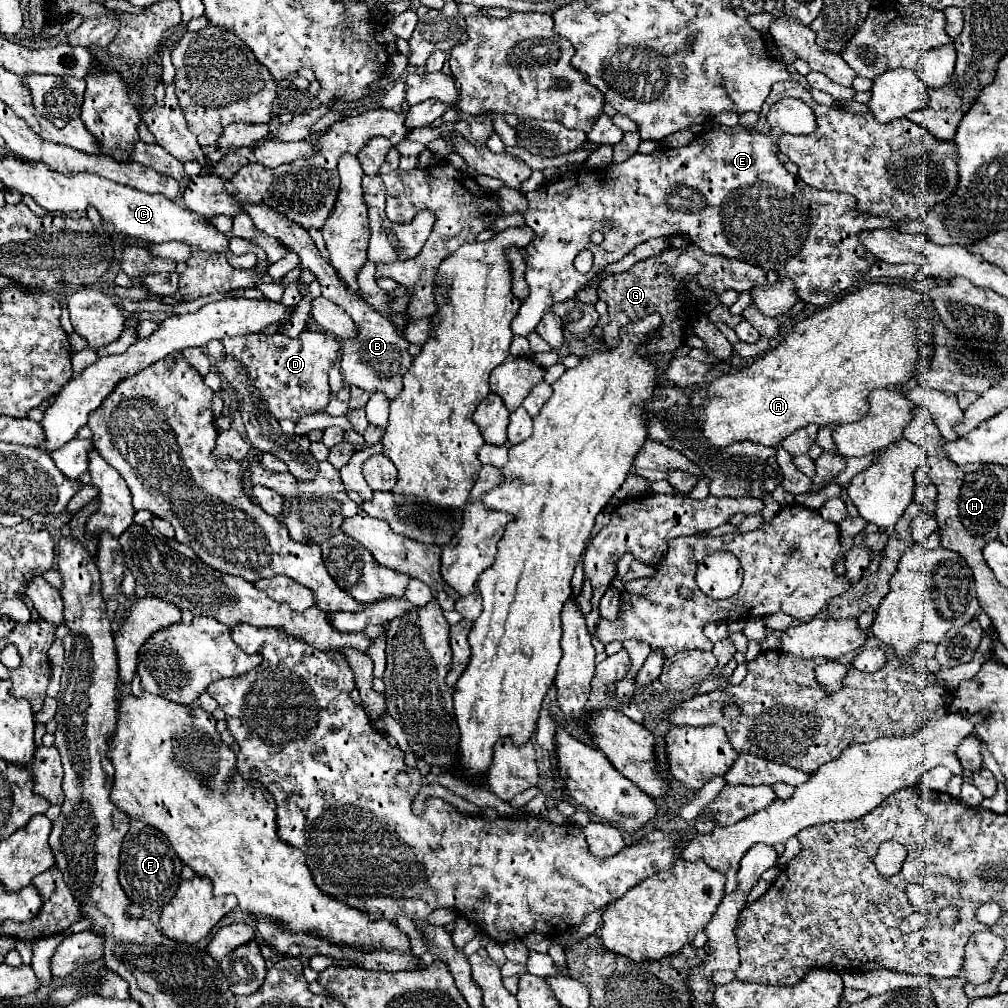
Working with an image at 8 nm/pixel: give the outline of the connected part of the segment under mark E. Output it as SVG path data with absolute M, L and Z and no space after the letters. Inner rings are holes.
M735 126L735 128L717 128L717 130L707 130L703 134L699 134L689 146L683 146L683 148L657 148L653 150L651 154L633 154L629 160L625 162L611 162L609 166L605 168L595 168L595 170L587 170L583 174L577 174L577 176L561 176L559 180L553 180L553 182L543 182L535 192L527 192L527 200L529 200L529 208L523 212L523 218L525 218L525 224L535 232L535 238L531 240L531 244L527 246L527 272L525 272L525 280L529 282L529 296L527 300L521 304L521 310L517 312L517 316L513 318L513 334L519 334L519 336L527 336L537 324L539 320L543 318L543 314L557 302L563 302L563 300L569 300L575 296L577 288L583 288L587 286L587 282L599 272L603 270L607 264L613 264L617 260L621 260L625 254L629 254L637 244L649 240L649 238L657 238L657 236L675 236L675 234L687 234L691 236L693 244L697 244L701 250L709 252L709 254L721 254L721 256L727 256L727 258L737 258L737 260L745 260L749 264L755 264L755 266L761 266L765 272L777 272L779 280L793 280L795 282L795 292L801 300L805 300L807 304L815 304L815 306L825 306L825 304L831 304L835 300L839 300L843 294L847 292L853 292L853 290L859 290L859 286L865 286L865 284L871 284L871 282L897 282L897 284L913 284L917 278L915 278L915 266L893 266L893 264L885 264L885 262L879 262L875 260L873 254L867 254L867 250L863 250L863 246L859 246L859 240L857 240L857 232L861 230L873 230L873 228L895 228L895 222L889 220L889 218L879 218L879 216L867 216L867 214L859 214L855 210L855 198L851 198L849 194L843 194L843 192L825 192L825 190L817 190L817 188L811 188L807 186L799 176L791 174L785 170L783 162L779 162L777 158L777 134L759 134L755 132L753 128L743 128L743 126ZM605 220L611 222L611 226L605 224ZM591 232L603 232L605 240L603 244L599 246L593 246L589 242L589 234ZM583 248L589 248L593 252L593 268L591 272L587 274L581 274L575 270L573 266L573 260L575 256L583 250Z

